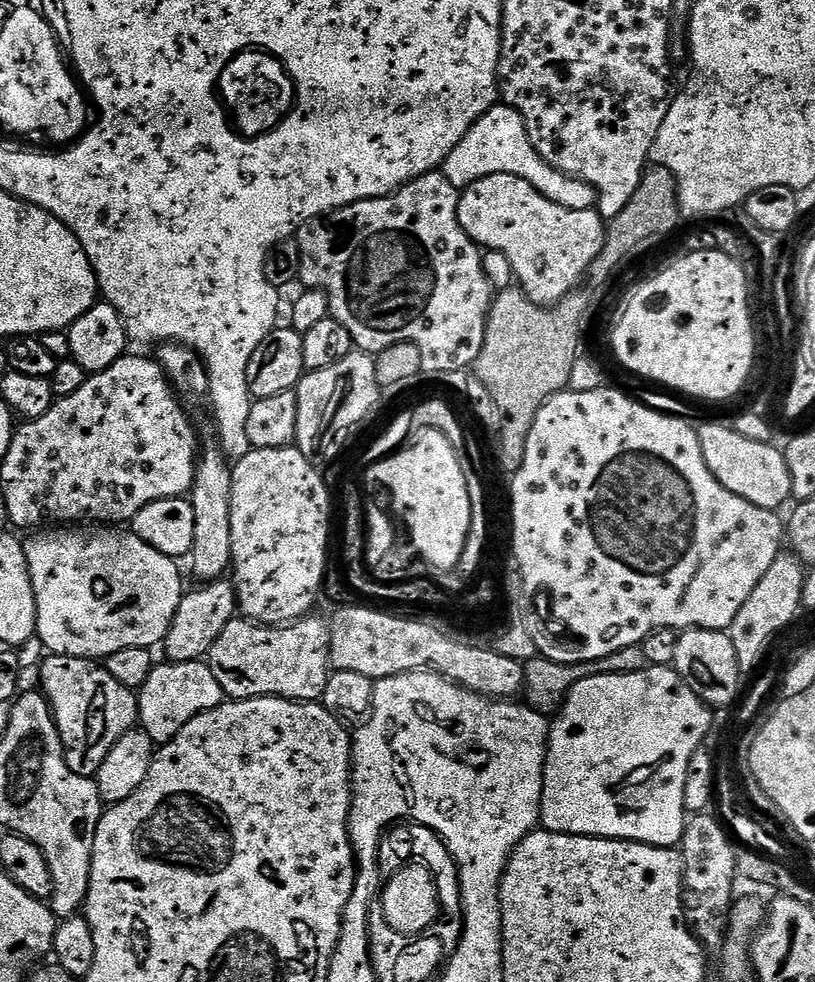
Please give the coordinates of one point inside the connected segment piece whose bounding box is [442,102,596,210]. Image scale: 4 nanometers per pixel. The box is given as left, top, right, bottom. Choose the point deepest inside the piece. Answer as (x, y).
(498, 143)

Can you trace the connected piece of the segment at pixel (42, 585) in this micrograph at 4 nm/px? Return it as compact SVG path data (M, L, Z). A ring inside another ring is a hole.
M52 526L47 530L37 531L33 536L36 536L33 540L30 538L24 540L24 549L36 599L36 636L49 648L47 650L49 653L58 656L80 656L84 660L99 661L110 654L118 654L118 650L126 650L130 646L155 649L167 636L174 622L174 614L186 591L184 580L180 577L180 568L176 565L179 563L173 557L154 550L154 546L142 542L142 538L138 538L133 532L120 526Z

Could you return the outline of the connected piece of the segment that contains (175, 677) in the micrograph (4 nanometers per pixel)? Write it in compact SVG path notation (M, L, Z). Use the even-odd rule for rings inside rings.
M199 660L178 662L177 664L171 662L163 663L157 663L153 667L150 678L146 678L146 682L138 690L138 699L140 701L140 719L138 724L142 731L151 738L153 745L156 746L169 744L178 734L178 730L182 730L182 726L186 726L186 722L198 718L198 714L202 714L206 710L214 710L218 705L225 703L226 700L218 678L214 678L211 667L207 663Z

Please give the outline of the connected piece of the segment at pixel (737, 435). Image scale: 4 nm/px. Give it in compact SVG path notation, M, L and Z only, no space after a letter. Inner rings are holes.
M724 424L699 425L698 431L702 458L706 458L706 466L710 466L714 478L718 478L726 490L759 508L780 510L784 503L792 500L790 470L783 451L775 443L754 442L754 438L746 438L735 426L727 428Z

